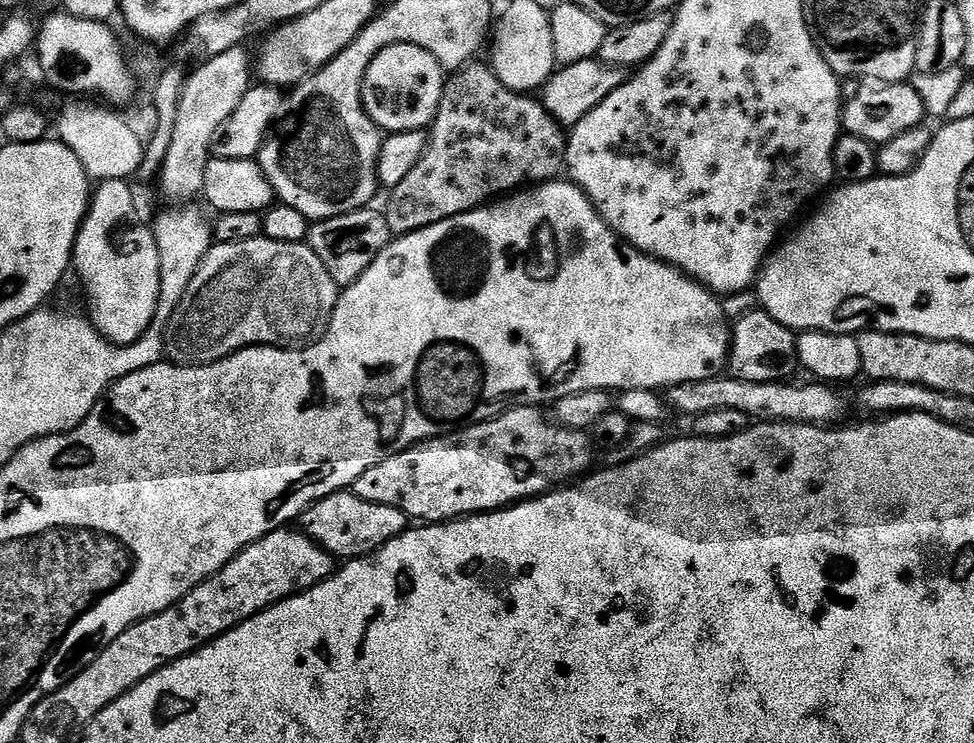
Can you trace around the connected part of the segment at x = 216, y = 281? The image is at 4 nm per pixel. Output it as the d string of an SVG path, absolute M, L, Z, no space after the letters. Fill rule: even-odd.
M259 239L213 243L168 323L164 335L164 355L171 363L177 366L213 364L244 348L267 346L299 350L324 339L336 304L340 301L341 285L330 278L330 270L322 266L322 258L318 258L307 243Z

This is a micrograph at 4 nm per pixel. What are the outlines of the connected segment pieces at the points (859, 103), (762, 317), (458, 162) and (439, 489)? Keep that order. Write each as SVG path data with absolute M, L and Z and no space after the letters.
M848 78L843 81L844 114L842 128L847 135L857 136L873 146L890 142L898 134L906 134L919 124L925 123L926 113L922 97L915 90L913 83L891 84L881 80Z
M757 310L741 316L730 332L727 371L742 382L778 384L791 381L800 368L796 338L797 333L785 321L775 320L768 312Z
M473 62L471 64L465 64L459 70L453 71L456 72L453 76L451 73L445 79L444 96L440 99L435 121L430 128L428 146L424 149L424 154L418 162L418 166L414 166L414 170L410 170L410 174L406 174L406 178L402 178L402 182L398 182L398 186L391 189L389 195L392 197L388 200L386 215L393 237L405 236L411 232L422 230L426 226L434 226L434 222L442 222L446 218L454 218L458 214L472 212L475 208L483 208L485 204L495 201L497 198L503 198L517 190L523 189L525 186L535 186L557 179L565 171L566 157L568 154L568 136L566 135L565 129L561 128L560 123L546 111L543 103L539 99L533 98L528 94L510 91L506 86L502 86L502 82L487 63L480 63Z
M536 406L510 408L493 420L483 420L481 424L470 424L467 428L449 432L447 436L423 440L405 452L378 462L378 466L370 466L370 470L366 470L362 478L354 481L350 490L366 502L394 506L416 522L458 520L482 512L494 512L522 500L542 496L583 477L593 467L594 444L587 431L563 428L555 419L548 417L547 420L540 412L543 411Z

